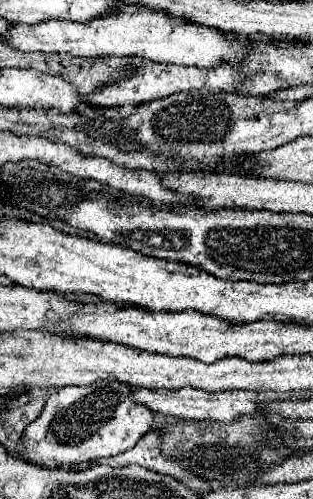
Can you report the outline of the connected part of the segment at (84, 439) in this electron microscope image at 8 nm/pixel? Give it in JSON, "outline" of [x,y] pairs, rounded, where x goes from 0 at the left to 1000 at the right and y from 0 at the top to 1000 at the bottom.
{"outline":[[[329,762],[329,766],[304,766],[291,774],[214,774],[214,778],[176,782],[150,798],[150,810],[144,810],[137,826],[125,830],[125,838],[112,846],[99,846],[80,858],[73,874],[61,878],[54,910],[67,918],[80,918],[86,926],[125,930],[144,938],[220,938],[233,930],[367,914],[367,910],[387,910],[387,906],[425,898],[438,890],[438,882],[482,862],[482,854],[489,854],[489,826],[476,818],[431,810],[412,798],[412,774],[399,774],[399,770]]]}

